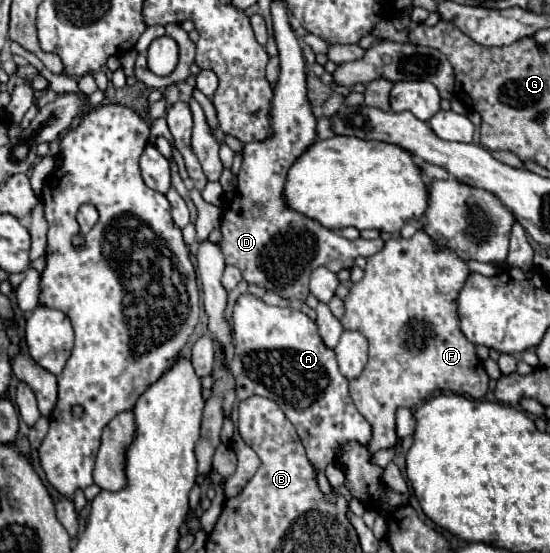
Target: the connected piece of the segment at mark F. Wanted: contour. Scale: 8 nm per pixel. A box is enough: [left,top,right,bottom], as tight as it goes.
[342,230,490,452]

